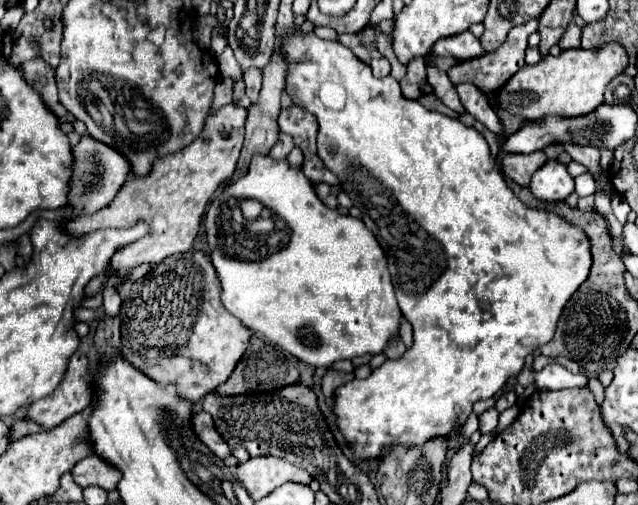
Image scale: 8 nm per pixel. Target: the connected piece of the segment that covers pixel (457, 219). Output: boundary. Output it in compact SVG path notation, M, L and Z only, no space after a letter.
M295 28L291 34L279 38L279 48L285 54L287 60L287 76L285 76L285 92L291 96L295 106L301 106L303 110L311 112L319 120L319 136L317 136L317 148L319 156L325 162L325 166L339 176L341 190L349 194L349 198L355 202L355 208L363 212L365 226L377 236L385 256L387 266L393 278L395 296L401 308L401 314L405 320L413 326L415 342L413 346L397 360L383 362L379 368L371 372L365 380L351 380L337 388L331 410L337 420L337 428L343 434L345 442L353 448L353 454L357 460L379 460L383 456L383 448L401 444L405 448L413 448L419 444L429 442L437 436L449 436L457 426L463 426L469 418L473 404L477 400L491 398L495 392L501 390L501 386L507 382L509 376L517 376L523 368L525 356L531 354L535 348L545 344L549 336L553 336L553 328L557 326L557 316L561 314L561 308L565 306L565 300L585 282L585 276L589 276L589 238L579 230L573 228L573 224L565 224L565 220L557 220L557 216L545 212L545 210L533 210L527 208L513 190L505 184L505 178L499 170L499 164L489 154L489 146L485 138L475 130L461 124L457 118L449 118L445 114L427 110L417 100L409 100L401 94L399 82L395 78L375 78L371 74L371 68L361 62L349 48L335 40L321 40L315 36L315 32L301 32Z

